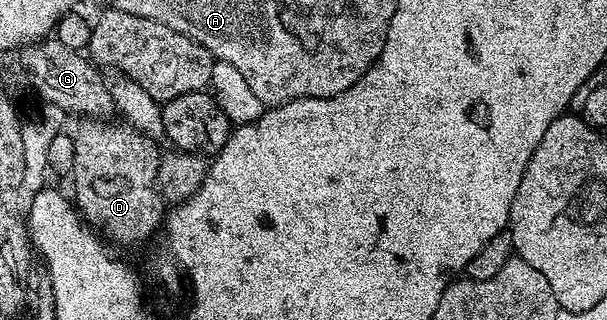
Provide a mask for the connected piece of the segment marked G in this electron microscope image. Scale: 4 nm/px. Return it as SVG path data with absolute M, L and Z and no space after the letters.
M45 38L27 45L20 54L20 64L24 67L29 82L36 87L37 94L45 100L43 102L45 105L59 108L64 114L73 112L76 118L108 118L117 111L108 84L100 81L101 69L83 51L75 52L70 50L70 46L62 46L62 42L58 42L54 38Z

